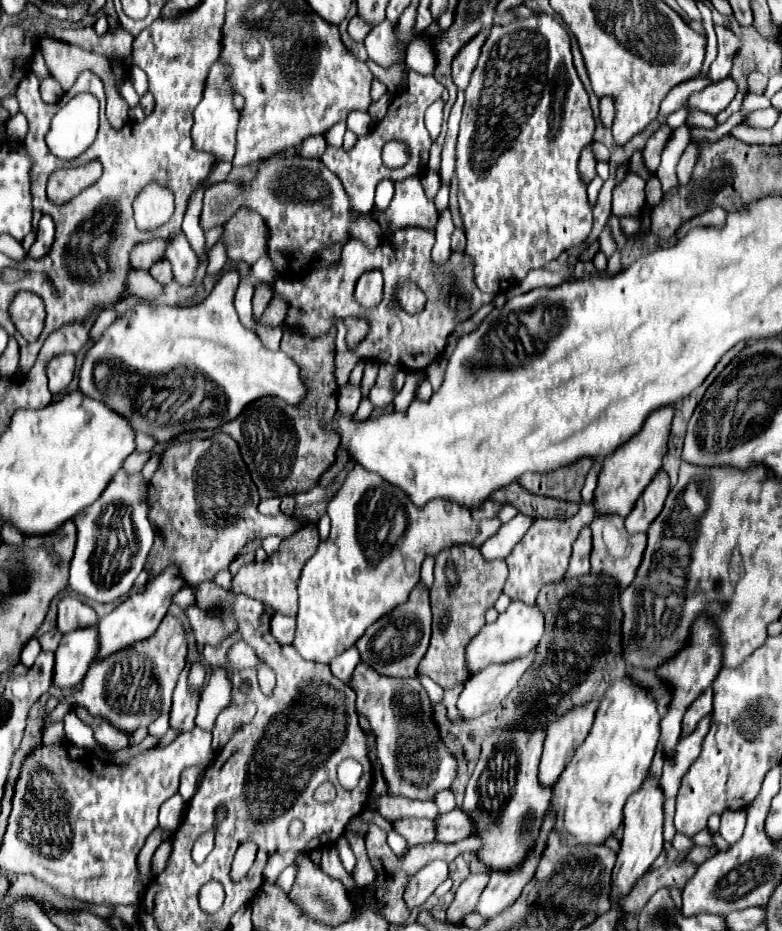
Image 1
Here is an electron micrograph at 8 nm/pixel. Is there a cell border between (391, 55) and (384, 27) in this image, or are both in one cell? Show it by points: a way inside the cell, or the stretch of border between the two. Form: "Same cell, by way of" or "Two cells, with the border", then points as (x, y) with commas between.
Same cell, by way of (385, 41)

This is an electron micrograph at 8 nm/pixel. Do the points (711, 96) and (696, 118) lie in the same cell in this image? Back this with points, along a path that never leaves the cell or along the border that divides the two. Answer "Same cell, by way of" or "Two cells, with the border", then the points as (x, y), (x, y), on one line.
Two cells, with the border (690, 108), (699, 109), (700, 111), (705, 111), (706, 113), (715, 116)

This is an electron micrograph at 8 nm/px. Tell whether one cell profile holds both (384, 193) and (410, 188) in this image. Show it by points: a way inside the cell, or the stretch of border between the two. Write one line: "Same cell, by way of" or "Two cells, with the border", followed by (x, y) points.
Two cells, with the border (374, 209), (377, 210), (377, 212), (383, 212), (383, 210), (386, 210), (390, 206), (390, 203), (392, 202), (392, 199), (395, 195), (396, 181)

